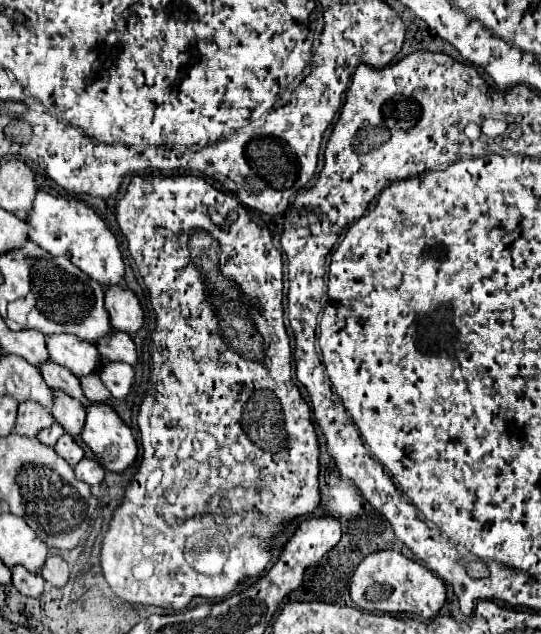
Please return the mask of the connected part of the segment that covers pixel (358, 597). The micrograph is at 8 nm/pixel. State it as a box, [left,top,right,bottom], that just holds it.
[350,551,446,617]

